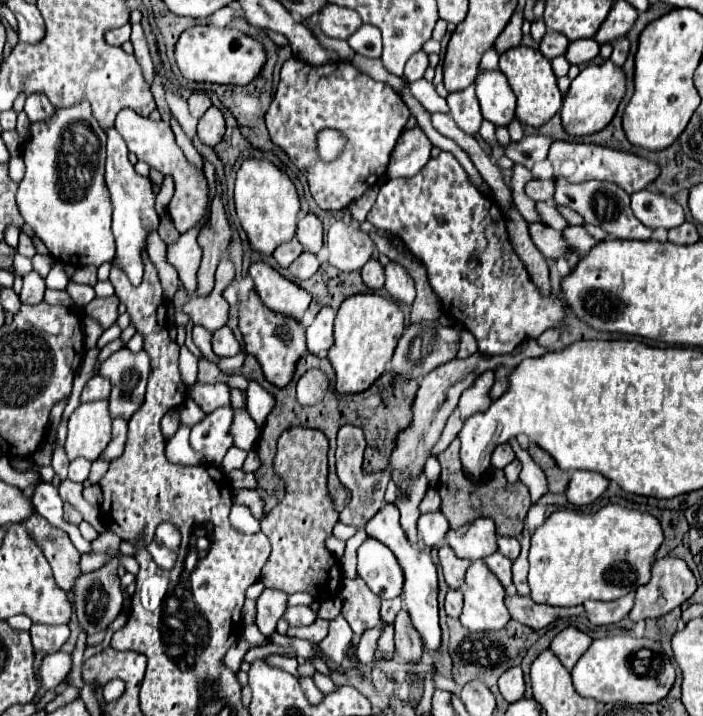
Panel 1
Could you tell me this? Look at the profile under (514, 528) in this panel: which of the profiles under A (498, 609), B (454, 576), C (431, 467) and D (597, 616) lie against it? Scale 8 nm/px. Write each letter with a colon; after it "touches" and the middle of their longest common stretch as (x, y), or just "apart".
A: apart
B: apart
C: touches (439, 470)
D: apart

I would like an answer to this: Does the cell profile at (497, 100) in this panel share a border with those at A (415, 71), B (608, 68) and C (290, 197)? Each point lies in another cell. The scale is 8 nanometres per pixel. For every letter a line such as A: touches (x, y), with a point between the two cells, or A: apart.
A: apart
B: apart
C: apart

